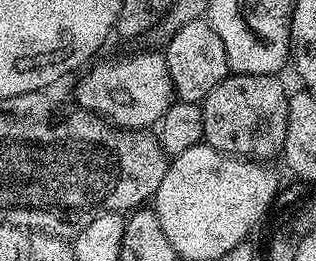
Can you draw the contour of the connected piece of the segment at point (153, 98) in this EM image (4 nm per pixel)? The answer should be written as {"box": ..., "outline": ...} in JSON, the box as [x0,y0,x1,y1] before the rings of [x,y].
{"box":[74,51,172,130],"outline":[[[161,51],[134,52],[131,56],[118,56],[115,60],[101,60],[91,63],[77,77],[78,85],[74,88],[77,107],[94,113],[116,128],[146,130],[157,125],[158,119],[172,103],[165,55]]]}

